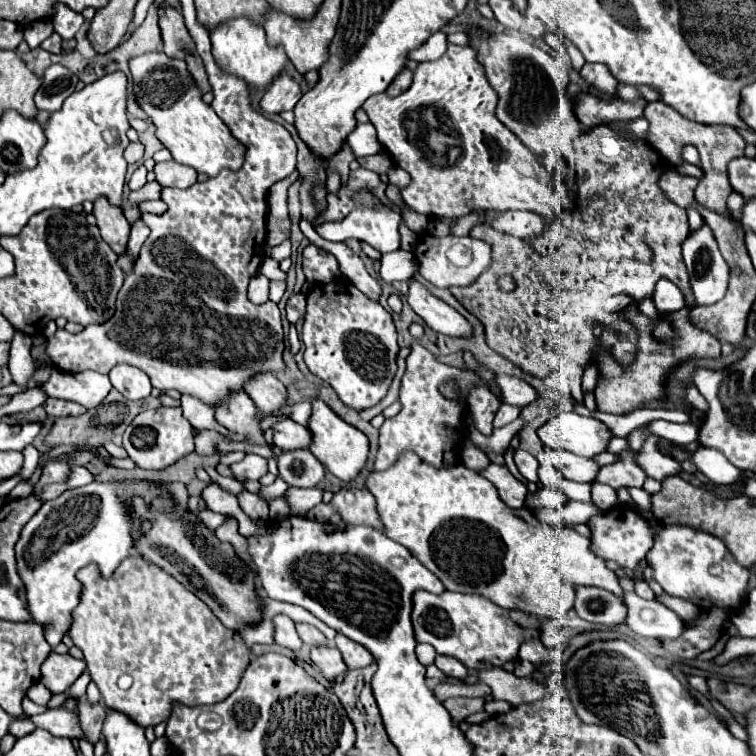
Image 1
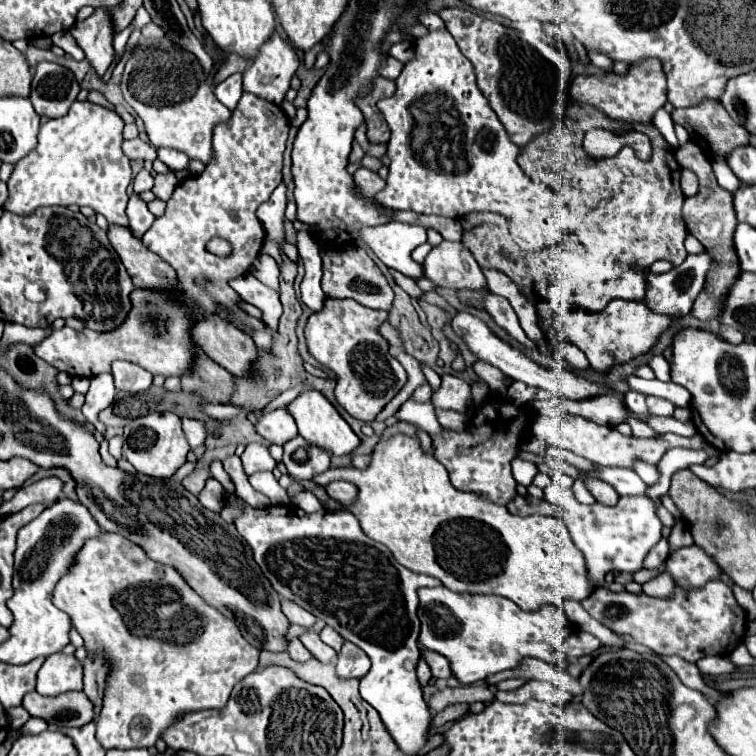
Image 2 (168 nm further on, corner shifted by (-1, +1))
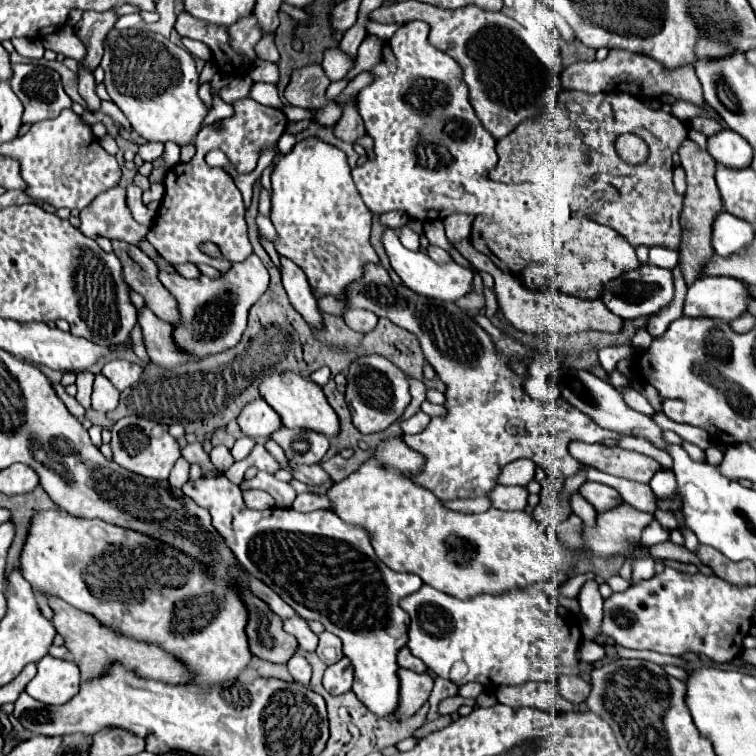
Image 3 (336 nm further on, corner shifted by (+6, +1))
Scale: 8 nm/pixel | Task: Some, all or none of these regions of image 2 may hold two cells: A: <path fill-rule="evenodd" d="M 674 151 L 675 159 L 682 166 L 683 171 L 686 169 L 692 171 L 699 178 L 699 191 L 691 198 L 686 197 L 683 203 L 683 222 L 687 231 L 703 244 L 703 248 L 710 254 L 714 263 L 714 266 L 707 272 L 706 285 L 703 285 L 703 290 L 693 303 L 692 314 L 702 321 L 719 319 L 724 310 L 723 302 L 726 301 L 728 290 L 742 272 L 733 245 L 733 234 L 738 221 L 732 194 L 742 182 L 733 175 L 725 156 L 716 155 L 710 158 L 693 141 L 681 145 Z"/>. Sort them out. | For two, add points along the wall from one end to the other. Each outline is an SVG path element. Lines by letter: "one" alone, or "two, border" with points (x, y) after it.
A: two, border (712, 158), (711, 168), (716, 181), (731, 193)

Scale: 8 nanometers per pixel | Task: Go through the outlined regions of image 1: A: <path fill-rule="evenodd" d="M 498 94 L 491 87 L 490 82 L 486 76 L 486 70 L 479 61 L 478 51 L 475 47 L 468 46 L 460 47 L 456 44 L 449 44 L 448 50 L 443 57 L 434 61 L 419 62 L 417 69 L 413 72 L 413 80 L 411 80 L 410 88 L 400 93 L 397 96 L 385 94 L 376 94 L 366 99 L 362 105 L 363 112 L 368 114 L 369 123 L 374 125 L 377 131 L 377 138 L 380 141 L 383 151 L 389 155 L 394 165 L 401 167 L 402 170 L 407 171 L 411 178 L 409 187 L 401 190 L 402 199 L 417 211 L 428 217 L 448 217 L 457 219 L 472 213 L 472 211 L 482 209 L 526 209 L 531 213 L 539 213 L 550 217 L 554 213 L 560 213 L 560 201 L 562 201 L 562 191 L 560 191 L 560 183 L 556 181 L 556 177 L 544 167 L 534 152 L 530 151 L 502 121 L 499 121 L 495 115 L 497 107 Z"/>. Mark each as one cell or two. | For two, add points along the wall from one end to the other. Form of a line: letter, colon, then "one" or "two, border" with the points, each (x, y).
A: one

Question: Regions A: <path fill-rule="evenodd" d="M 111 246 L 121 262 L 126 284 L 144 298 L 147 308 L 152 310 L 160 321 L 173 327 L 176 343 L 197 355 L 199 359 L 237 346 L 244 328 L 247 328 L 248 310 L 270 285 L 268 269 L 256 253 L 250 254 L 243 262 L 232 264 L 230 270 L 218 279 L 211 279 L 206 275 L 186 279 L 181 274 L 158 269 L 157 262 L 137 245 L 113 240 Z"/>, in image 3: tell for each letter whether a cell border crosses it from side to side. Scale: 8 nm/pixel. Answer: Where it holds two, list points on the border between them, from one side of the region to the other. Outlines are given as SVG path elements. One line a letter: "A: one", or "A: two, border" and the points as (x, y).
A: two, border (160, 270), (158, 273), (159, 280), (179, 305), (179, 323), (173, 327)

